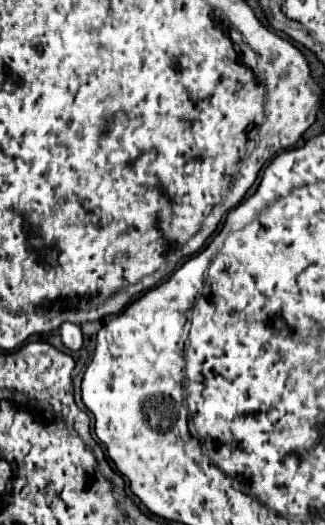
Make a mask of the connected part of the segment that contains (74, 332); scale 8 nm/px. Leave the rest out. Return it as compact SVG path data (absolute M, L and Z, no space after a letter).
M64 322L60 326L60 336L62 336L62 342L64 342L66 348L70 348L70 350L80 350L82 348L84 338L82 338L80 326L76 326L72 322Z

